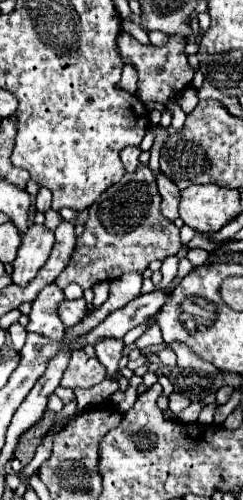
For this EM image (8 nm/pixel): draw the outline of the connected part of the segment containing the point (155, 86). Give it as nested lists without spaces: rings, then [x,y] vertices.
[[[122,33],[118,37],[118,49],[120,49],[122,59],[130,61],[138,69],[138,77],[140,77],[140,81],[138,81],[138,97],[144,103],[146,101],[166,103],[168,97],[178,95],[184,87],[190,85],[190,81],[194,77],[194,71],[190,71],[188,59],[184,55],[184,45],[186,45],[186,37],[182,37],[182,35],[172,35],[164,47],[142,45],[128,33]]]

